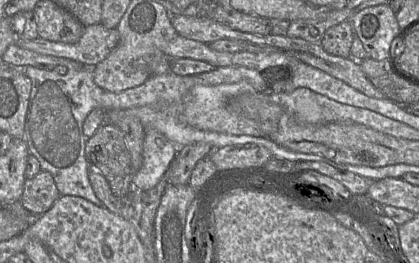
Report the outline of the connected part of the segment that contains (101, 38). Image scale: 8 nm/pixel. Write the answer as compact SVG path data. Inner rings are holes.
M102 24L85 26L79 41L74 44L55 42L37 37L33 40L16 39L20 47L42 55L51 55L74 60L84 66L94 67L103 61L116 47L119 33Z

